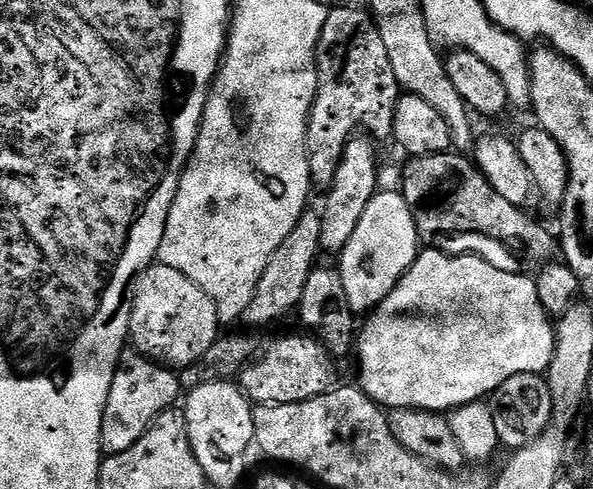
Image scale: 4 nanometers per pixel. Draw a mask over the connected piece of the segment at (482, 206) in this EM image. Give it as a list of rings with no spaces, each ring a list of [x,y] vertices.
[[[444,151],[438,155],[419,155],[408,162],[399,190],[413,211],[413,220],[422,236],[437,235],[440,231],[486,235],[497,243],[506,243],[519,258],[534,265],[550,262],[558,254],[554,232],[552,235],[539,220],[532,219],[525,207],[511,205],[503,193],[495,193],[472,158]]]

